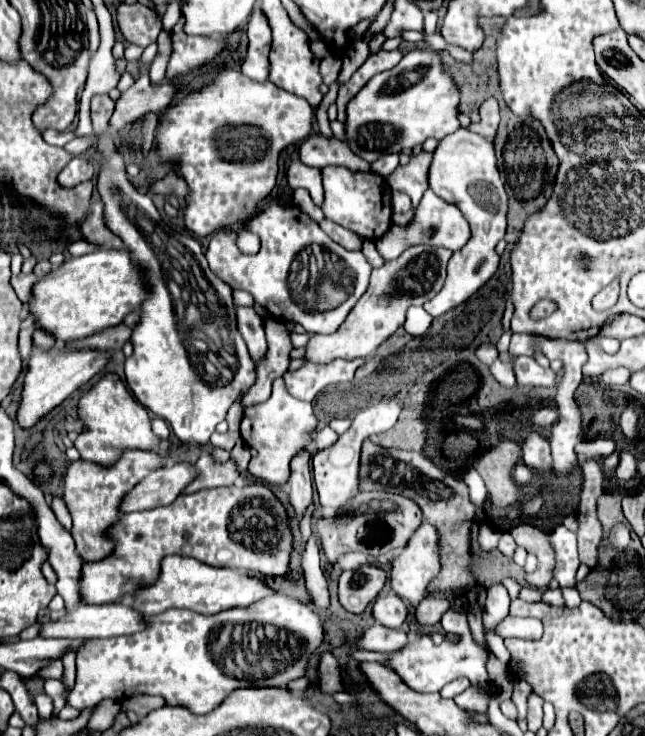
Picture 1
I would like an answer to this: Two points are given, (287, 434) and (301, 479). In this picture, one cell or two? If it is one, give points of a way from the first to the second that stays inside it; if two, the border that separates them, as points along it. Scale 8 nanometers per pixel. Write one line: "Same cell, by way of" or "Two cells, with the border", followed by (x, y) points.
Two cells, with the border (286, 489), (291, 472), (290, 465), (292, 459), (299, 451), (302, 451), (306, 448), (310, 448)

